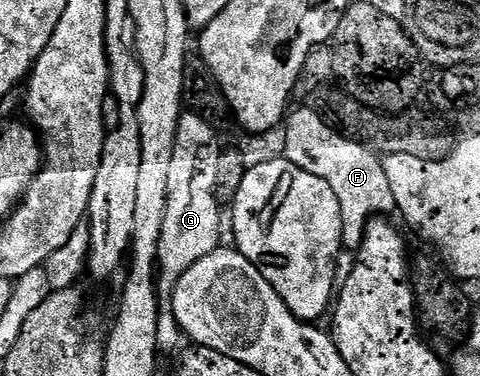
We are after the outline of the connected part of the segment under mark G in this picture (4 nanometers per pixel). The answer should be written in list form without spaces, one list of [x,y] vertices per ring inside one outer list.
[[[183,114],[179,117],[177,126],[177,138],[175,139],[175,149],[173,150],[173,163],[169,169],[169,200],[165,206],[165,222],[161,226],[161,242],[159,243],[159,262],[157,265],[157,291],[159,293],[159,321],[157,322],[157,346],[159,352],[171,352],[179,343],[184,343],[183,331],[179,328],[177,318],[173,314],[173,302],[171,295],[177,286],[179,279],[191,266],[201,262],[209,254],[213,254],[215,249],[220,247],[219,240],[219,211],[221,205],[219,199],[215,197],[215,187],[217,186],[217,162],[221,145],[215,137],[215,132],[210,123],[202,116],[194,114]]]

